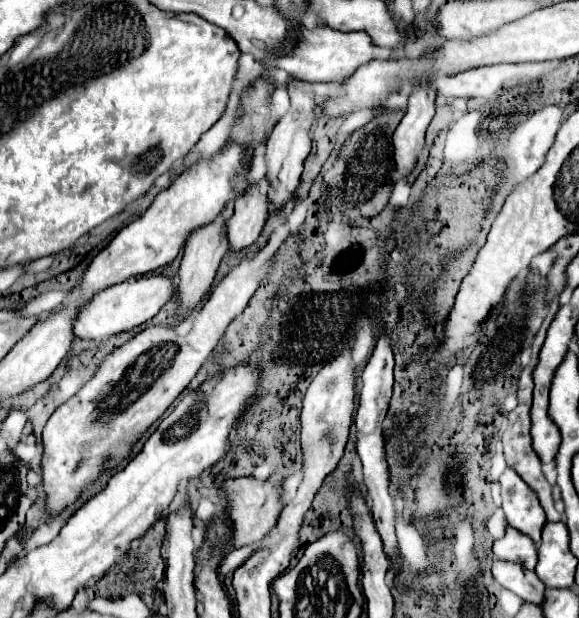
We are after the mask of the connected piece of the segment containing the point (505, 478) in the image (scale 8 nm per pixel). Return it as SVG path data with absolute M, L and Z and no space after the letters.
M506 469L500 477L502 483L502 509L506 513L506 519L512 527L532 537L536 545L540 545L540 535L546 525L544 509L540 507L536 491L514 471Z

